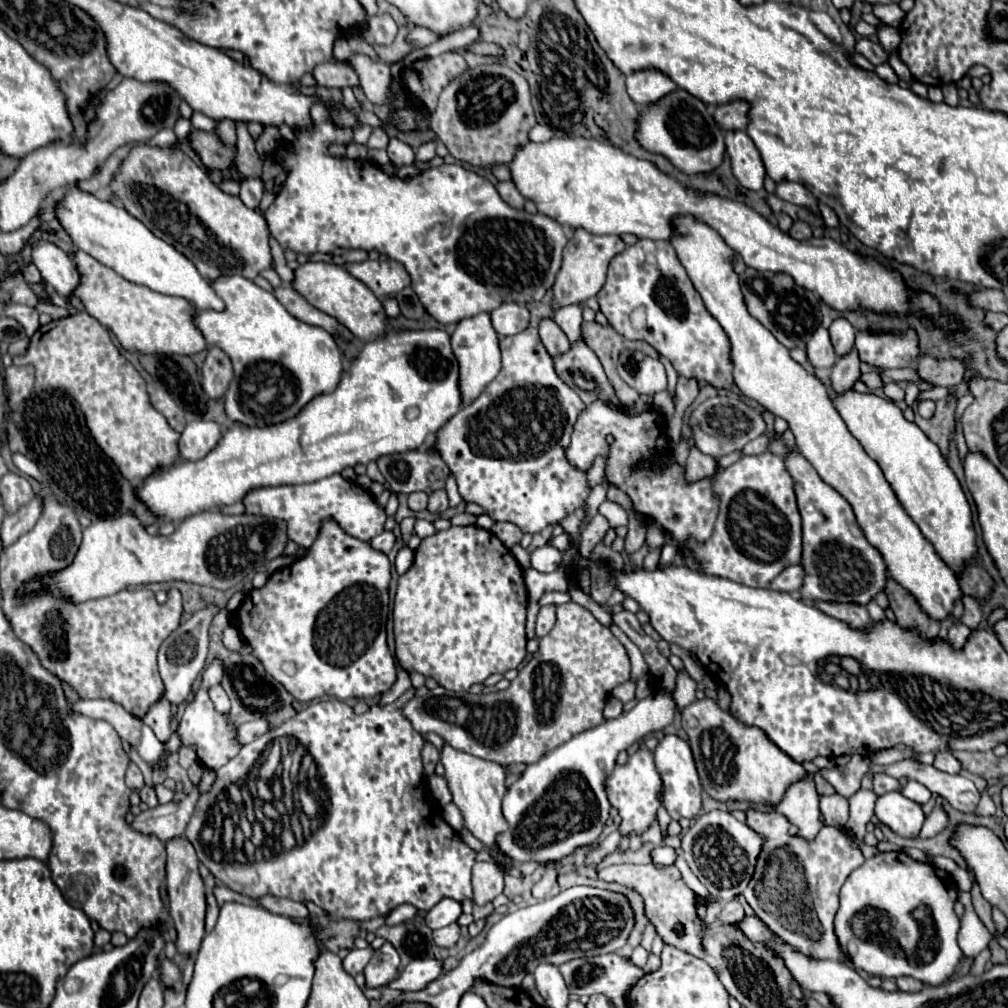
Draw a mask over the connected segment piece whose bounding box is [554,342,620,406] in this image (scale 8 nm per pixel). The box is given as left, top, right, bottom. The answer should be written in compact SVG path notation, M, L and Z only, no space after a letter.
M574 342L568 352L554 356L554 368L558 376L586 404L600 398L608 404L620 406L620 400L616 398L612 386L608 384L608 378L598 356L584 342Z

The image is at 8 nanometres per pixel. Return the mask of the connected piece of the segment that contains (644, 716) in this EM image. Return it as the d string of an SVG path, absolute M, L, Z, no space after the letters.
M658 690L618 718L572 736L566 744L546 752L538 762L528 764L502 798L502 814L508 828L496 836L498 848L518 864L530 860L548 864L560 862L576 850L594 844L612 810L606 794L606 778L614 770L618 754L644 736L664 730L676 712L678 706L672 692Z

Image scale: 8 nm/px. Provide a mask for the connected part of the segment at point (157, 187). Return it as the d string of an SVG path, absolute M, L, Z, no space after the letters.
M144 142L130 148L126 160L118 166L110 180L114 198L142 224L146 224L158 238L172 244L182 252L206 280L214 280L218 274L242 274L244 278L258 276L260 270L270 268L272 254L268 246L268 226L258 210L250 210L240 198L224 194L182 148L158 148Z

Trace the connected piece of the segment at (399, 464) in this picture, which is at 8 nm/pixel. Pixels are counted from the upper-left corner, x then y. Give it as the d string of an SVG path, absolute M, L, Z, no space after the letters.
M420 448L402 452L402 454L380 456L376 460L376 464L378 464L378 470L382 472L382 476L386 478L386 482L390 484L392 492L396 492L396 494L412 494L412 492L420 492L420 490L426 490L430 494L436 488L442 488L446 484L446 476L450 472L440 456L428 454L426 450L420 450Z

